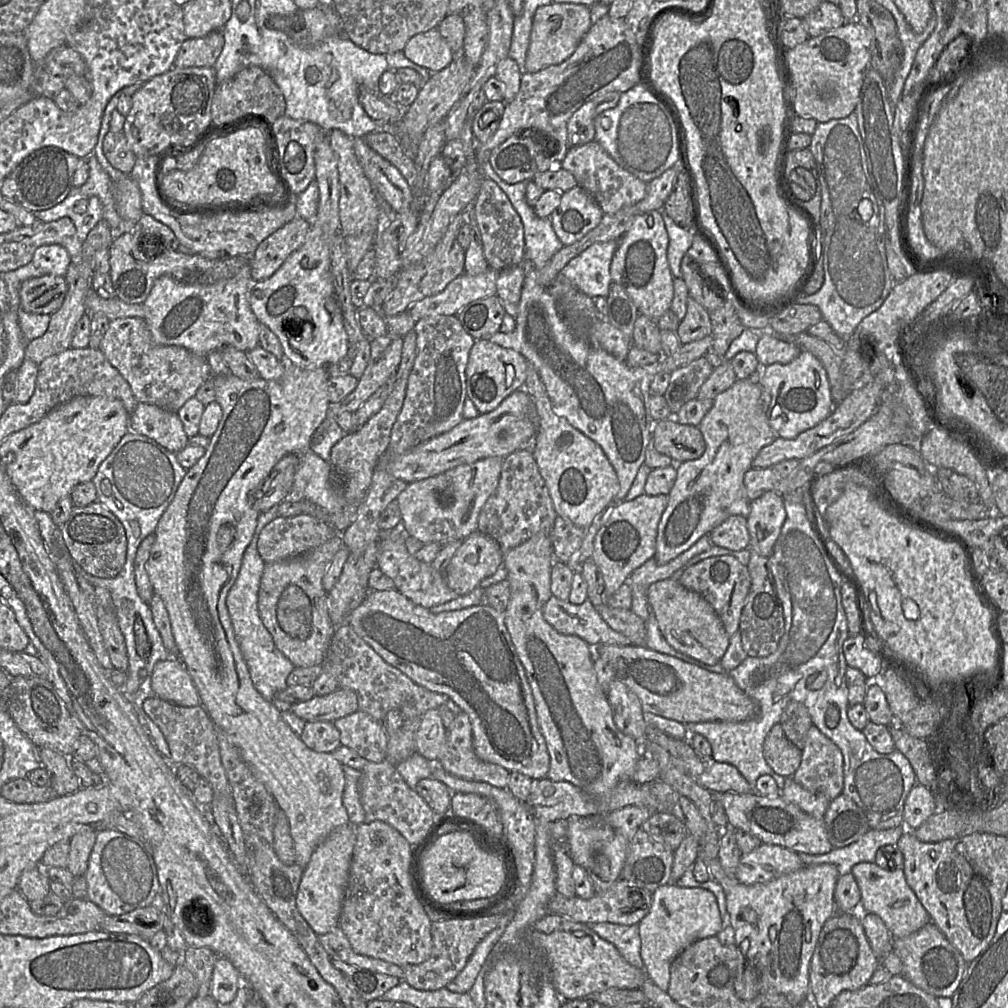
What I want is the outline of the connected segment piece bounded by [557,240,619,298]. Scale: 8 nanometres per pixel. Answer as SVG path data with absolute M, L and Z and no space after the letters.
M619 240L592 244L571 259L557 277L565 277L591 298L607 297L612 282L610 265Z

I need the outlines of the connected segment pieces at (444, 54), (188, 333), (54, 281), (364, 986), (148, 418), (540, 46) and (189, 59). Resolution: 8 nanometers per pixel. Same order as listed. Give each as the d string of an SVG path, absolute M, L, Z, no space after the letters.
M437 28L411 37L403 52L408 60L431 73L443 70L454 60L449 44Z
M249 263L233 277L212 284L186 284L171 276L160 276L143 302L144 320L152 339L157 344L181 346L204 357L225 346L251 351L259 345L260 330L260 323L248 301L251 282Z
M45 274L26 279L20 288L20 308L34 314L52 314L67 294L64 276Z
M331 959L331 964L346 977L367 1003L380 999L388 990L401 982L397 977L350 965L338 959Z
M150 403L137 404L130 416L129 429L155 440L174 453L189 444L189 437L177 413Z
M551 3L536 9L533 17L525 72L538 72L569 58L592 26L590 8L584 4Z
M214 30L199 38L186 38L174 61L174 67L214 67L222 52L224 36L221 30Z

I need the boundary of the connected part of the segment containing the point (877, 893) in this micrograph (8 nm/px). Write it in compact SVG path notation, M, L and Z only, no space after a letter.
M860 862L852 867L851 873L861 892L862 909L878 915L892 938L906 937L931 921L929 914L907 884L902 868L888 871L874 862Z

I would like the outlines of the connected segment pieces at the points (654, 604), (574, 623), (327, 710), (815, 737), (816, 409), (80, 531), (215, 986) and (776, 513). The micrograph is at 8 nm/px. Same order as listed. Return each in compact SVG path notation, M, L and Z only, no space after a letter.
M667 578L651 584L647 598L659 629L672 648L705 664L719 664L730 638L720 617L702 595L685 588L677 580Z
M552 595L543 607L543 617L559 633L578 636L592 648L631 645L626 636L613 630L603 620L588 599L577 605Z
M338 688L330 694L292 704L289 710L305 721L334 722L359 711L358 698L354 691Z
M814 725L807 731L802 760L793 779L809 792L823 795L830 801L842 793L842 752Z
M801 351L787 364L773 363L763 367L759 383L771 395L767 416L769 425L778 437L797 437L827 418L834 408L828 374L822 363L809 351Z
M98 501L84 507L73 506L67 521L58 526L75 562L88 574L113 578L124 566L127 552L125 529L119 519Z
M218 956L211 979L211 997L218 1004L227 1004L234 1000L243 978L227 958Z
M767 491L750 503L747 526L750 550L769 557L786 519L784 498L775 491Z

